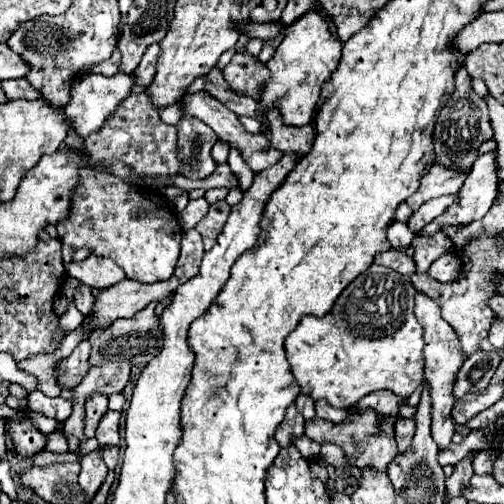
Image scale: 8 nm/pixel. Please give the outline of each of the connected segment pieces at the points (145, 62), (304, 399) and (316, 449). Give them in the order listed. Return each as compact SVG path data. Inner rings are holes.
M150 44L150 48L146 48L142 62L138 64L138 68L132 72L136 76L136 84L148 86L154 76L156 76L156 64L158 64L158 56L160 56L160 44Z
M300 394L300 396L296 398L296 408L298 408L298 412L304 416L304 420L310 420L310 418L316 416L316 412L314 412L314 400L312 400L310 396Z
M305 434L298 438L294 438L293 444L306 459L311 459L320 453L321 445L310 440L310 438L308 438Z

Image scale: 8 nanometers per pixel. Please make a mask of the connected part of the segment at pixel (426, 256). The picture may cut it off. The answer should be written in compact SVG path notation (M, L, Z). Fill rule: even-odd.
M436 232L434 236L414 236L412 242L416 254L414 254L414 262L416 262L416 272L418 274L426 274L430 264L440 258L442 254L452 250L452 242L444 232Z

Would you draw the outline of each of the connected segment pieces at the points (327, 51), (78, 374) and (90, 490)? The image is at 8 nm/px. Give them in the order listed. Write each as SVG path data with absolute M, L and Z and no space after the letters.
M316 8L306 12L286 28L284 40L276 48L276 54L266 62L266 66L272 72L272 78L266 82L260 102L262 106L260 116L264 120L266 120L264 112L268 106L276 106L286 124L304 126L314 120L322 86L338 68L338 60L342 52L342 42L330 32L332 26L334 26L332 16L328 16L322 8Z
M82 340L74 348L70 358L62 362L62 368L58 368L58 384L62 384L62 388L72 390L82 382L82 378L86 376L86 370L90 368L88 356L90 356L90 342Z
M98 450L82 456L82 458L80 458L80 464L82 464L82 470L80 470L80 488L82 488L84 496L86 496L86 500L92 502L94 494L98 492L102 480L104 480L106 474L108 474L108 468L106 468L106 464L102 462Z

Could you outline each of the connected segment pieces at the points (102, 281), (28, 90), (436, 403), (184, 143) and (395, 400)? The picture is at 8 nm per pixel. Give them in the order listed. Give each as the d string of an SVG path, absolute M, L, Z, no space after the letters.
M88 256L84 262L70 262L66 266L66 272L94 290L110 288L126 278L118 264L114 264L110 258L100 256Z
M14 78L14 80L4 80L2 82L2 88L6 92L6 96L10 100L18 100L18 98L26 98L26 100L32 100L32 98L40 98L40 94L30 86L30 82L26 78Z
M422 292L416 294L416 320L424 328L424 358L426 358L424 376L426 376L426 382L430 384L430 396L432 396L432 438L438 444L438 448L444 450L452 444L452 436L456 432L456 424L454 424L454 420L450 420L450 408L454 406L452 384L456 380L460 366L466 360L466 354L460 348L460 340L458 340L456 332L440 316L438 304L434 304L434 300L430 300Z
M184 114L178 122L178 146L182 158L182 176L206 178L214 172L216 162L210 156L212 146L218 142L214 130L202 120Z
M378 390L378 392L372 392L372 394L366 394L364 400L358 400L356 408L372 408L380 414L390 414L390 416L396 416L398 412L398 406L402 404L404 400L400 396L396 396L394 392L386 392L386 390Z

